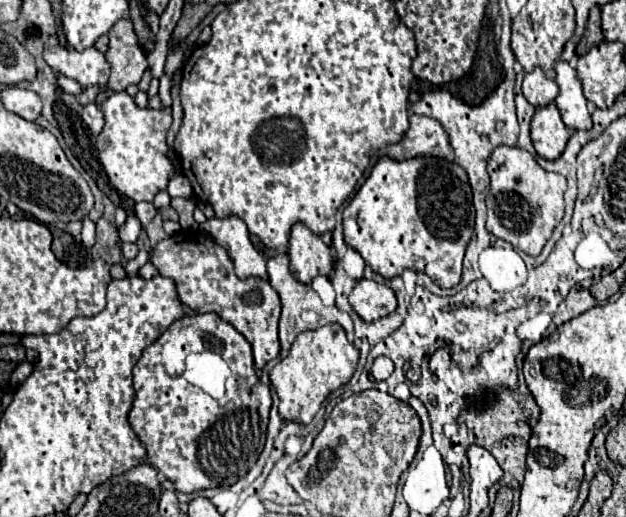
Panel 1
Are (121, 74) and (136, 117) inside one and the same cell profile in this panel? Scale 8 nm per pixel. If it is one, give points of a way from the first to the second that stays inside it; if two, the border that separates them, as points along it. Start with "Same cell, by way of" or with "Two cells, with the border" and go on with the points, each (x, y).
Two cells, with the border (99, 106), (101, 104), (101, 101), (105, 101), (105, 99), (109, 97), (111, 93), (125, 91)

